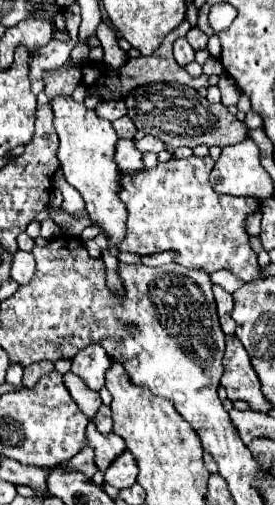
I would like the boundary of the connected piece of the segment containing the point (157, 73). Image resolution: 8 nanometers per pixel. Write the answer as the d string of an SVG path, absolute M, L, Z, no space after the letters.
M185 19L173 33L169 33L169 35L165 37L165 41L161 43L161 47L159 47L153 55L149 55L149 57L145 57L145 55L131 57L131 59L127 59L127 63L121 65L119 69L111 69L111 67L109 67L107 63L103 63L103 61L93 63L93 67L97 67L97 71L99 71L99 77L97 77L97 81L95 81L93 85L81 83L81 85L85 87L85 93L97 95L101 101L119 101L119 99L127 97L135 87L147 85L147 83L181 83L181 85L191 85L193 89L199 89L203 83L201 83L199 79L193 79L193 77L185 71L185 67L177 65L177 61L175 61L175 57L173 57L173 41L175 41L177 37L185 37L185 33L187 33L189 29L191 29L191 25L189 25L189 21Z

